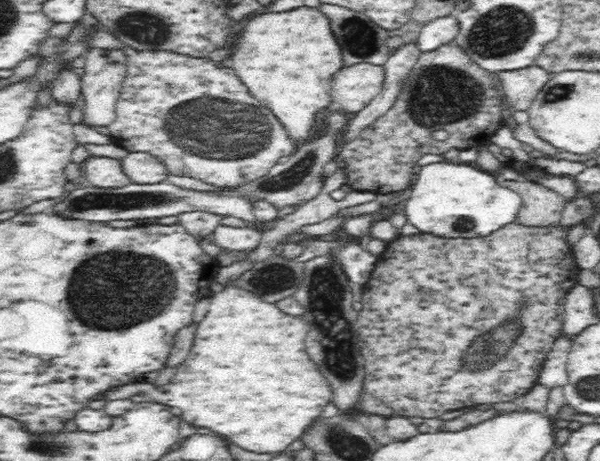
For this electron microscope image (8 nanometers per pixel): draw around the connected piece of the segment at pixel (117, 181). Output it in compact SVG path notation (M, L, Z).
M88 157L82 162L82 175L92 186L120 188L130 184L130 178L122 171L121 160L110 157Z

